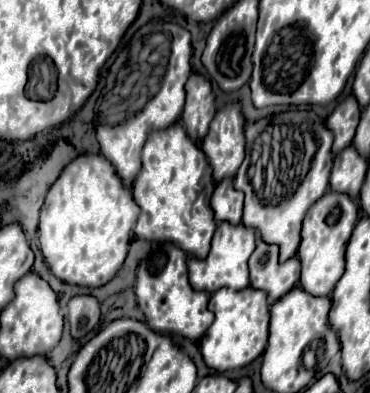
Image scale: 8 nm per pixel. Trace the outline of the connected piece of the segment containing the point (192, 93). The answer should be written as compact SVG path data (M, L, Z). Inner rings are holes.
M191 74L187 86L187 102L181 124L195 144L201 144L209 132L209 124L217 112L211 84L201 74Z

